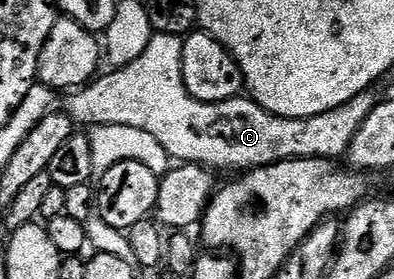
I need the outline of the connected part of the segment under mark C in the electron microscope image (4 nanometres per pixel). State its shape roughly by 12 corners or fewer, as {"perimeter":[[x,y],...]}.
{"perimeter":[[183,36],[77,92],[75,124],[128,126],[171,160],[267,167],[341,160],[373,90],[307,119],[249,97],[201,103]]}

